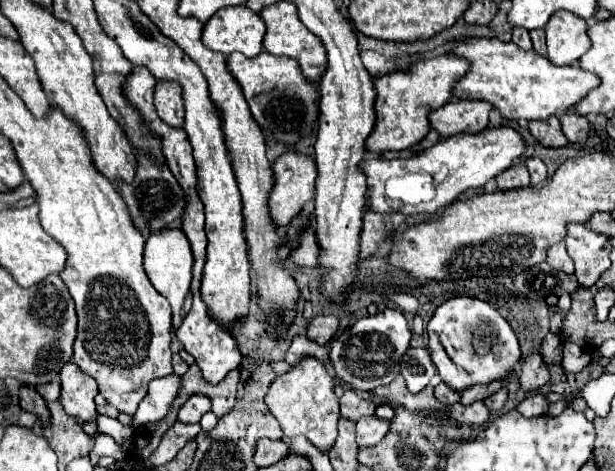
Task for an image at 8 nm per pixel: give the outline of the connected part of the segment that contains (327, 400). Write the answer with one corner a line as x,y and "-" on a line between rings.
314,357
302,359
292,371
280,375
272,385
266,395
266,405
268,411
278,419
284,437
292,439
296,435
306,435
310,443
320,449
322,453
328,453
336,441
338,435
338,397
334,395
334,379
328,375
326,367
322,361

